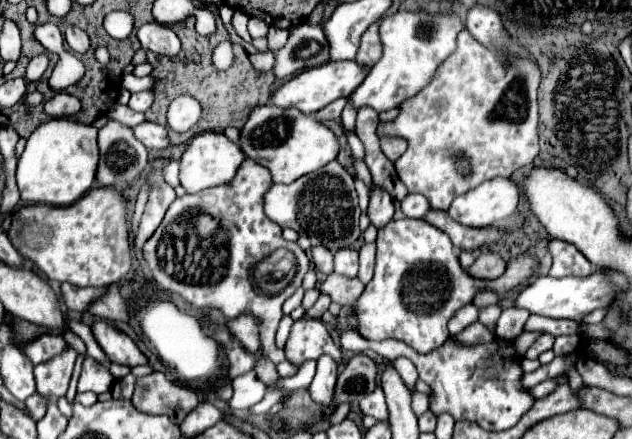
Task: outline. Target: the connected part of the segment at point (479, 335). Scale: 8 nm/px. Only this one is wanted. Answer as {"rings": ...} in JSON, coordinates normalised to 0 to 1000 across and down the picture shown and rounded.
{"rings":[[[750,733],[747,743],[741,743],[741,752],[734,752],[731,761],[722,765],[725,774],[737,779],[737,784],[756,784],[756,779],[782,779],[785,774],[785,756],[775,752],[772,743],[766,743],[763,733]]]}

